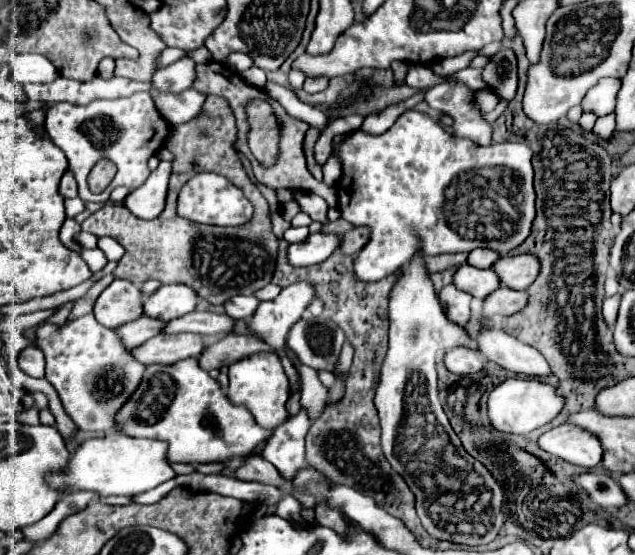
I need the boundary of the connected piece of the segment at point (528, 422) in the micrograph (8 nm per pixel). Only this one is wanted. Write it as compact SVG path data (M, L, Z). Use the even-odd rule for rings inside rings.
M506 379L498 387L494 387L494 391L488 397L488 419L496 431L526 435L526 433L546 425L548 421L552 421L560 413L562 405L564 405L564 401L562 401L560 393L546 383L540 383L536 379L530 379L530 381Z

